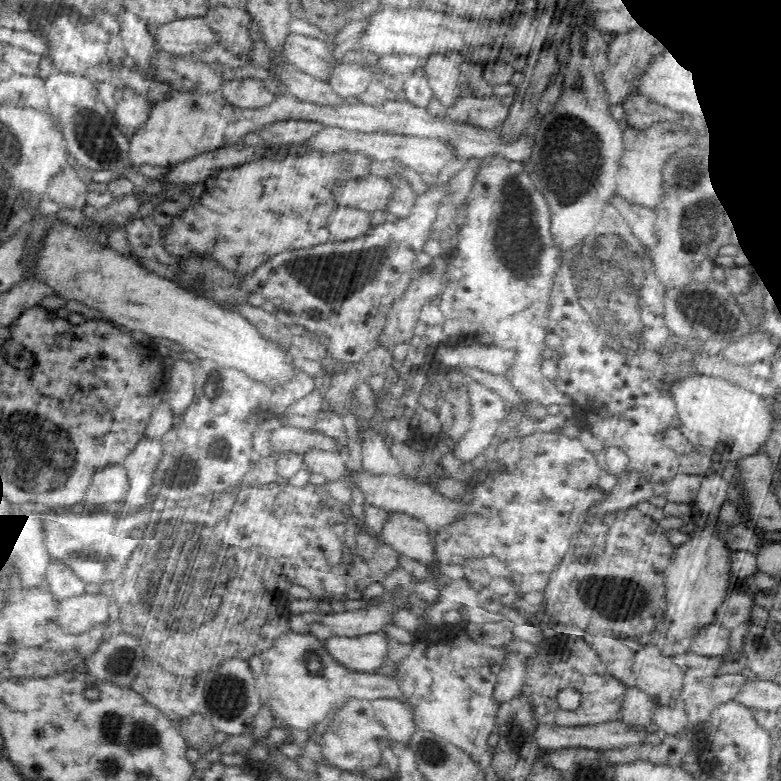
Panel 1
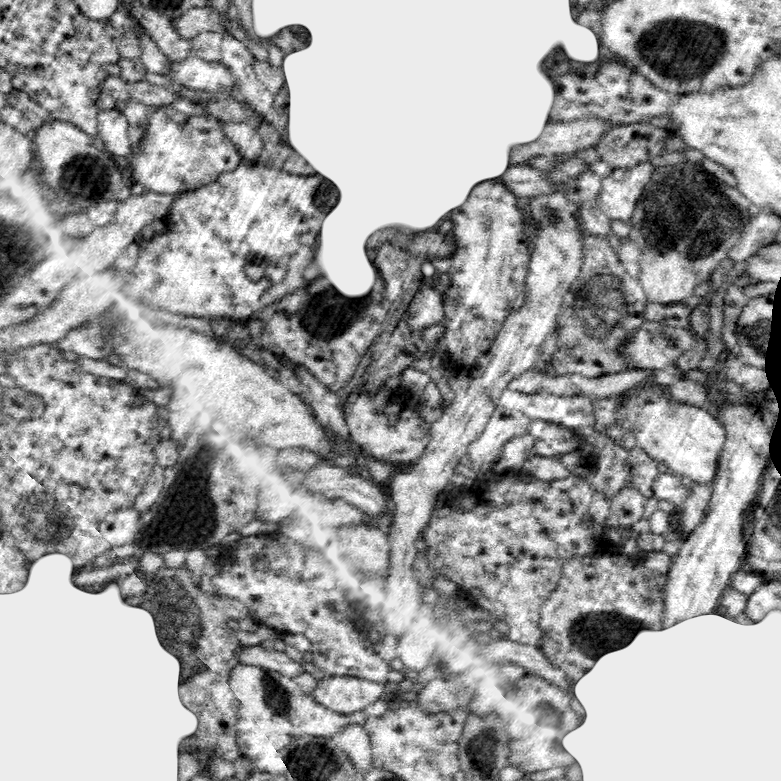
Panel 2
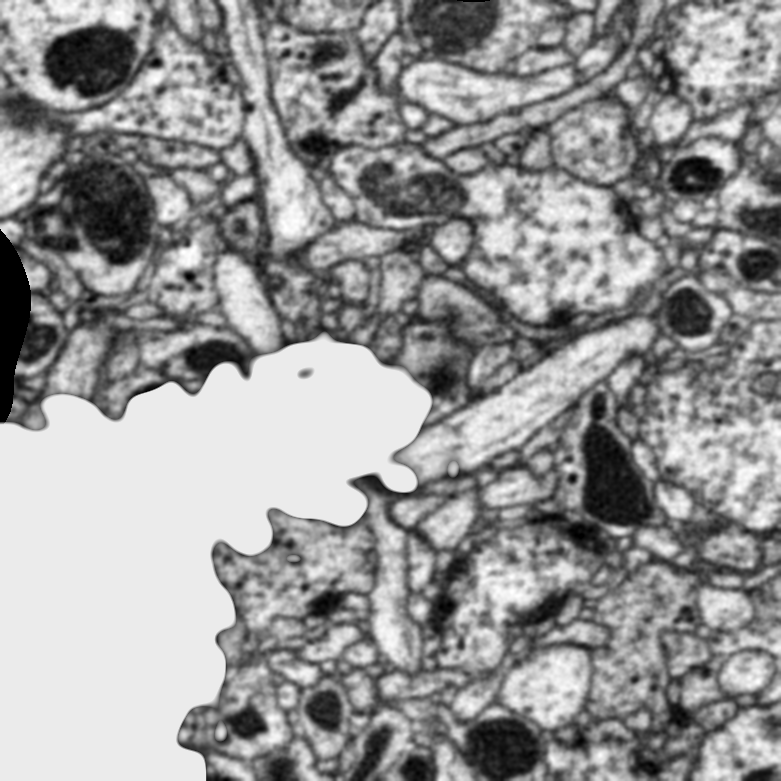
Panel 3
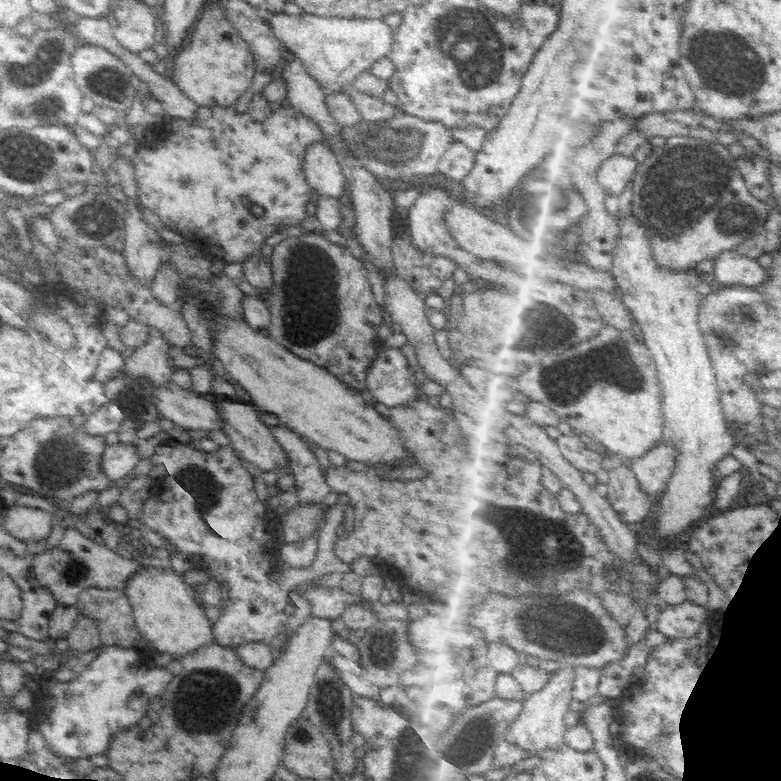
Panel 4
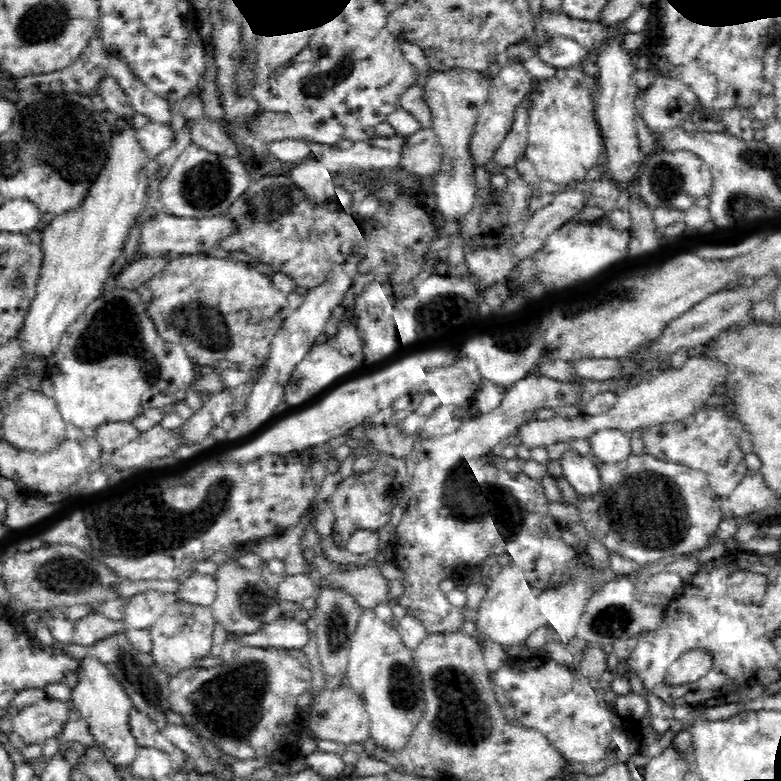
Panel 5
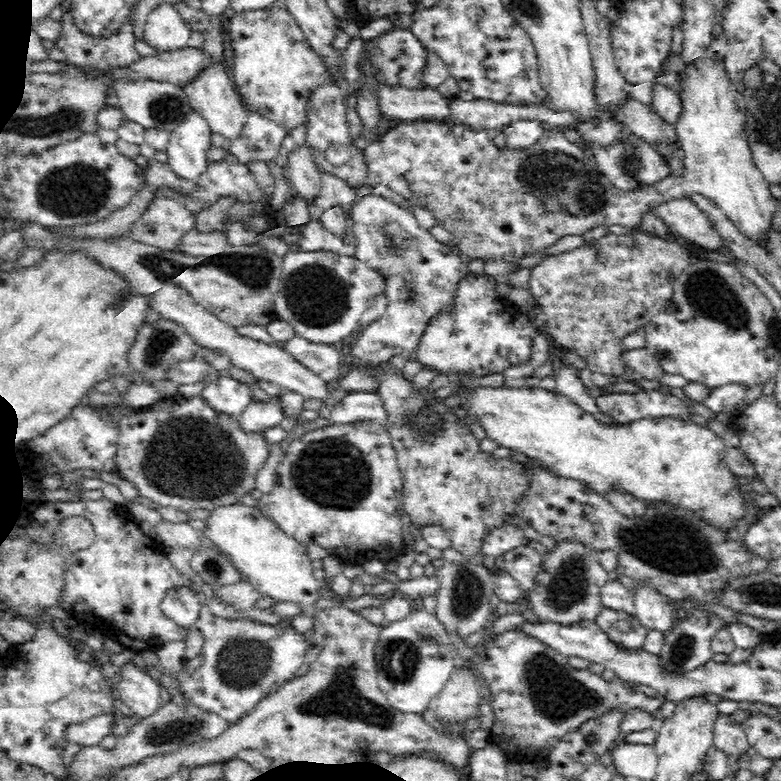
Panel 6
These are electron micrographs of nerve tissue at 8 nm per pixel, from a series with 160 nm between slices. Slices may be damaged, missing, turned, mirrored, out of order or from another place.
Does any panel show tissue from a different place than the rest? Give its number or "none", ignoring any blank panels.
none

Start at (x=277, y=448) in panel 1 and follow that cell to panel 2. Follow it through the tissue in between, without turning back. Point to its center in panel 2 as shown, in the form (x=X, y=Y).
(x=358, y=490)

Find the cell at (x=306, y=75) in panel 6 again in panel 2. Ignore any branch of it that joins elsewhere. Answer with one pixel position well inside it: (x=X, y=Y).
(x=179, y=153)

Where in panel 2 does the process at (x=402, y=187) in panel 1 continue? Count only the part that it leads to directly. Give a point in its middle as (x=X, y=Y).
(x=393, y=260)

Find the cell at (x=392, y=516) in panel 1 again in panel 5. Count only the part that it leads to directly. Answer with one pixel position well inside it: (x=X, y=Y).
(x=471, y=440)

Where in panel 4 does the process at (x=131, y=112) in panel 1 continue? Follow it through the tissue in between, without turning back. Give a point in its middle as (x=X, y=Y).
(x=132, y=23)

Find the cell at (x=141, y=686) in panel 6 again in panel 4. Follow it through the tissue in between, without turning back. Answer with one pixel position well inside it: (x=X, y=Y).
(x=9, y=730)

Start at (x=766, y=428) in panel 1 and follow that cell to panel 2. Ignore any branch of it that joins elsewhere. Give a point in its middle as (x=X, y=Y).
(x=689, y=442)

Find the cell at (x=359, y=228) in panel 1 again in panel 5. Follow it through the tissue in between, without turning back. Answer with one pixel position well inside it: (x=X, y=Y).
(x=453, y=98)

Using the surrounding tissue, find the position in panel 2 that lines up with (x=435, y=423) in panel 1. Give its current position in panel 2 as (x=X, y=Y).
(x=419, y=460)

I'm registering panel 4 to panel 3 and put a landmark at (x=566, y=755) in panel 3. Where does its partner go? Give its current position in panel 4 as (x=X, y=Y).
(x=150, y=698)

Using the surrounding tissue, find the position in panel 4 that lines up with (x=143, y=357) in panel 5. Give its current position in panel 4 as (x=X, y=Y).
(x=575, y=369)

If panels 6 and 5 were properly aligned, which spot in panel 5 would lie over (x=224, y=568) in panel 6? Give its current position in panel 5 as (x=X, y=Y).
(x=599, y=620)

